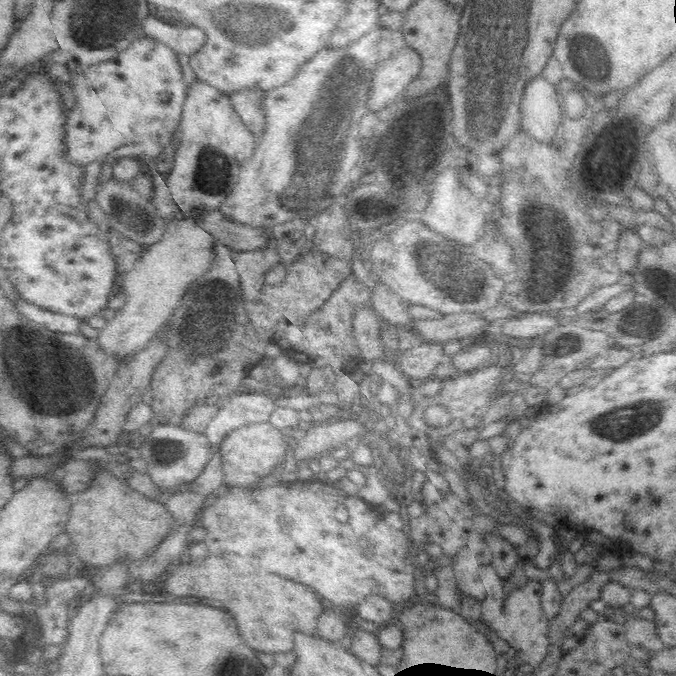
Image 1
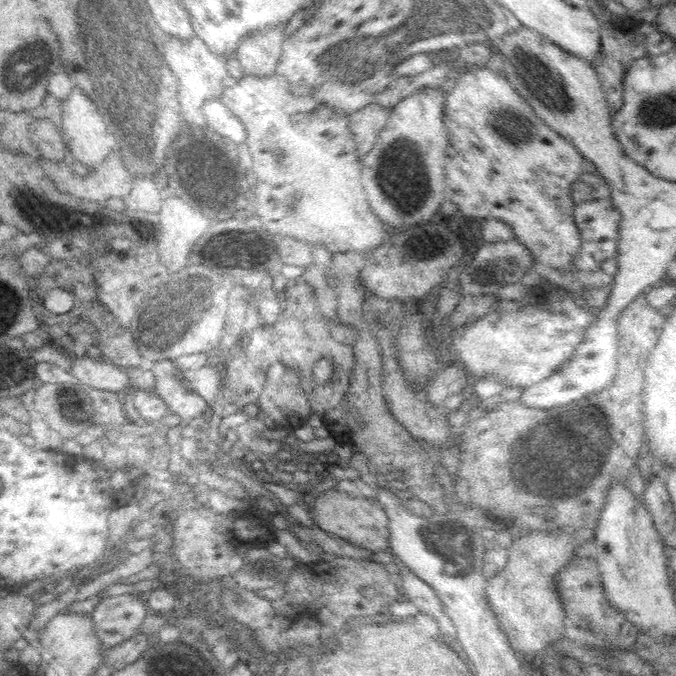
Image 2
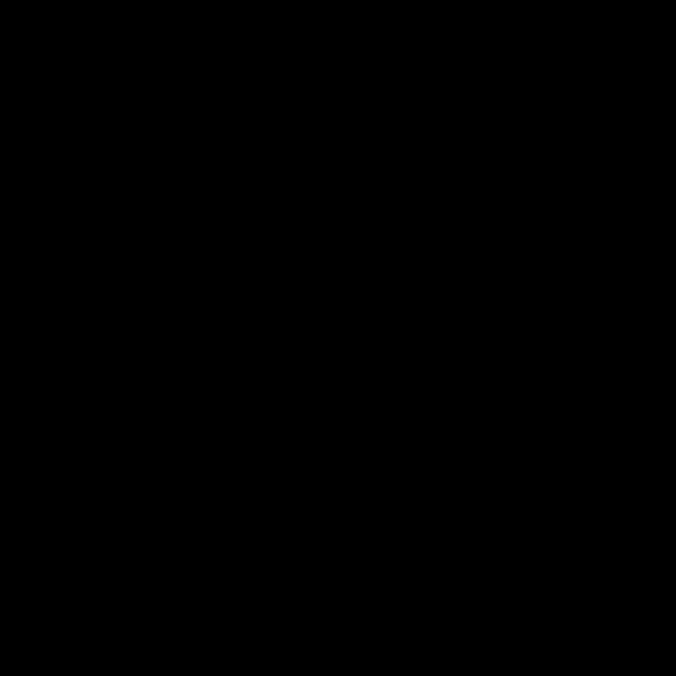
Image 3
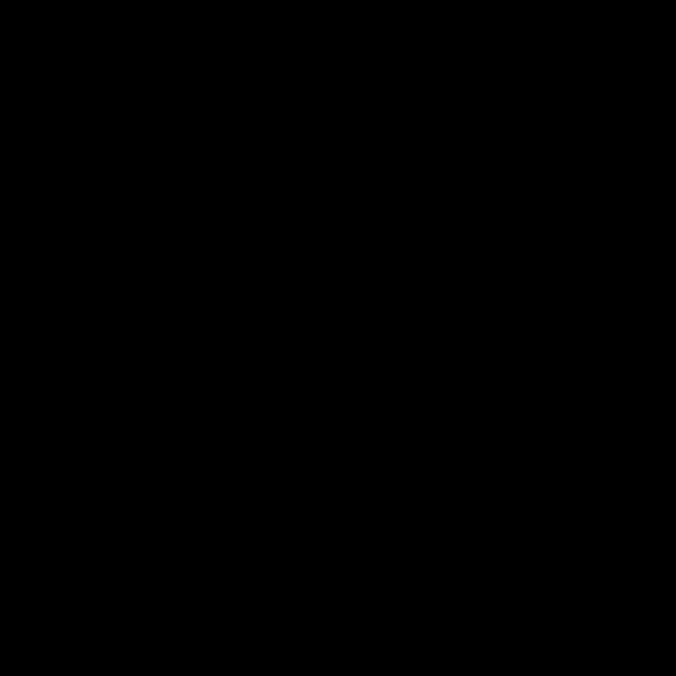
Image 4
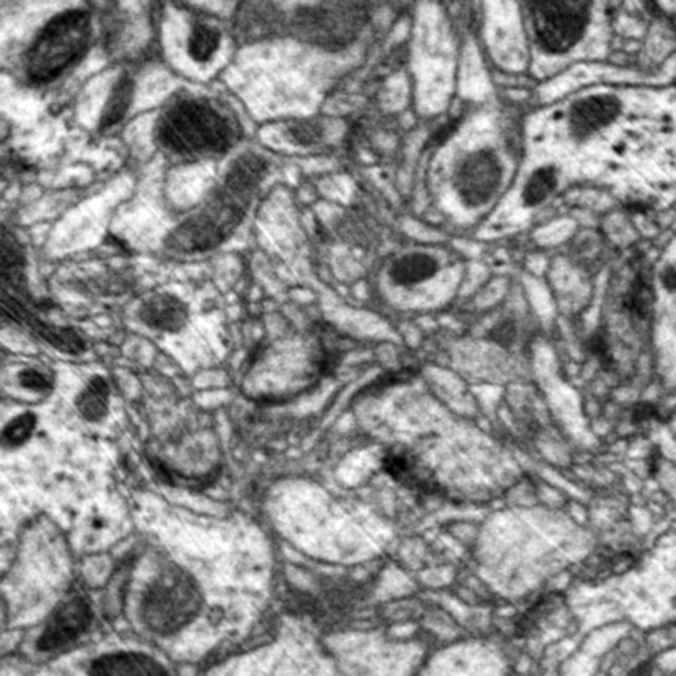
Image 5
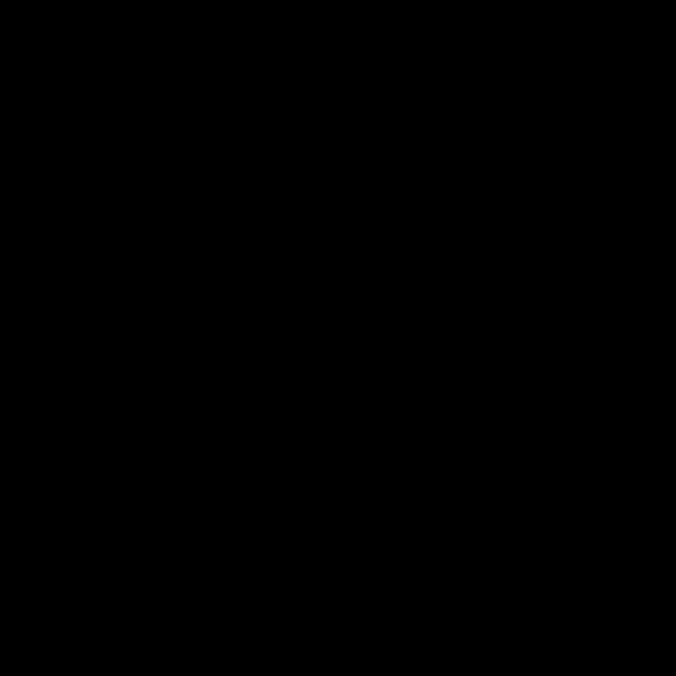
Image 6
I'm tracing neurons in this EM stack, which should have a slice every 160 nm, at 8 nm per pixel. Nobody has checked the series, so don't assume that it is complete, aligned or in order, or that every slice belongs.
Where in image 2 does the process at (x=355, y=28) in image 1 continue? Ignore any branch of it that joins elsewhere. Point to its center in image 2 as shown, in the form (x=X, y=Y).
(x=260, y=57)

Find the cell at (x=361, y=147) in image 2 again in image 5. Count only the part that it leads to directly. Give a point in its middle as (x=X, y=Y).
(x=395, y=97)

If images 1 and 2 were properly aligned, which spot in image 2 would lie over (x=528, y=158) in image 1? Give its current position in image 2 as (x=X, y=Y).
(x=104, y=199)

